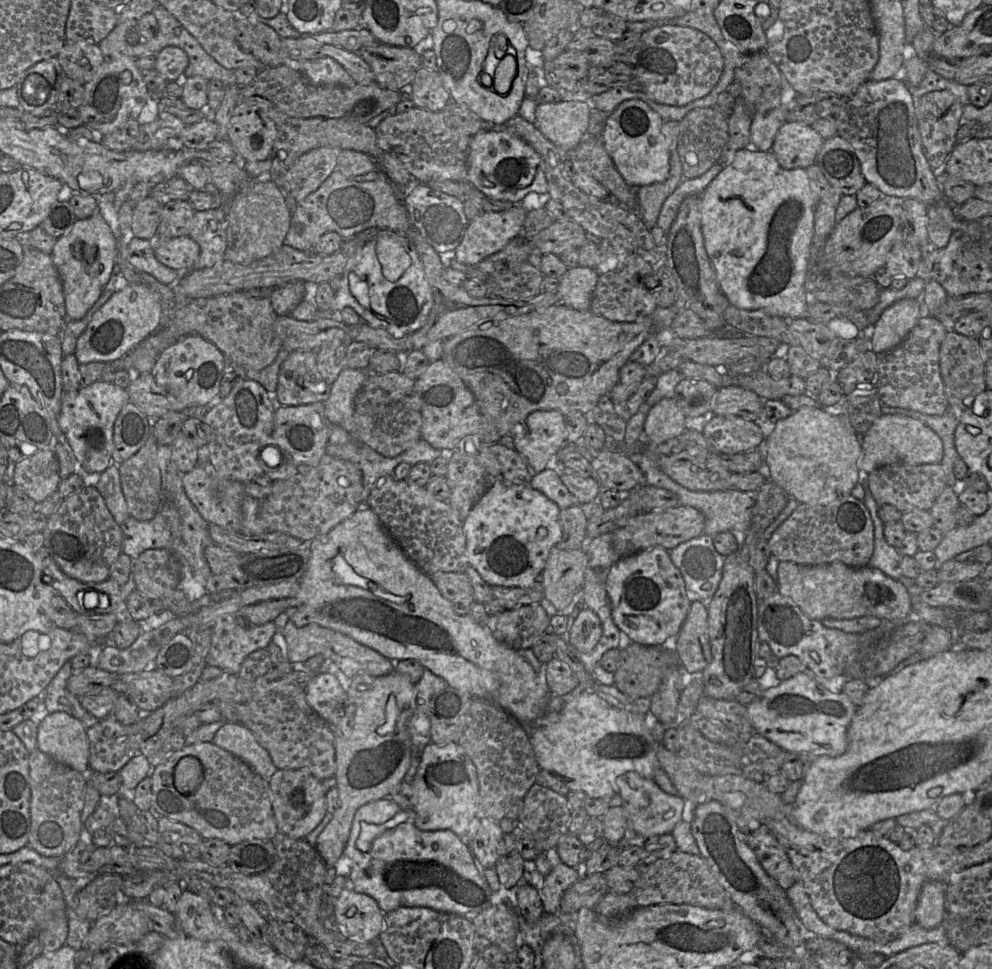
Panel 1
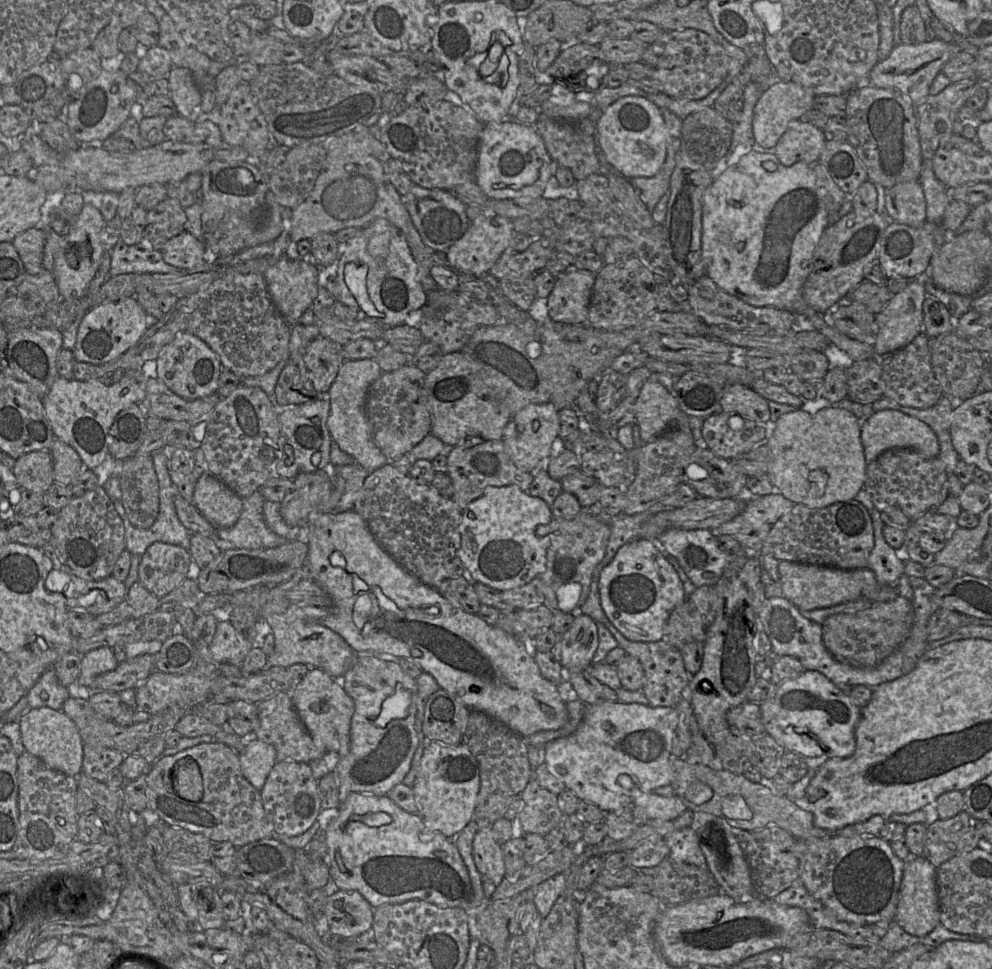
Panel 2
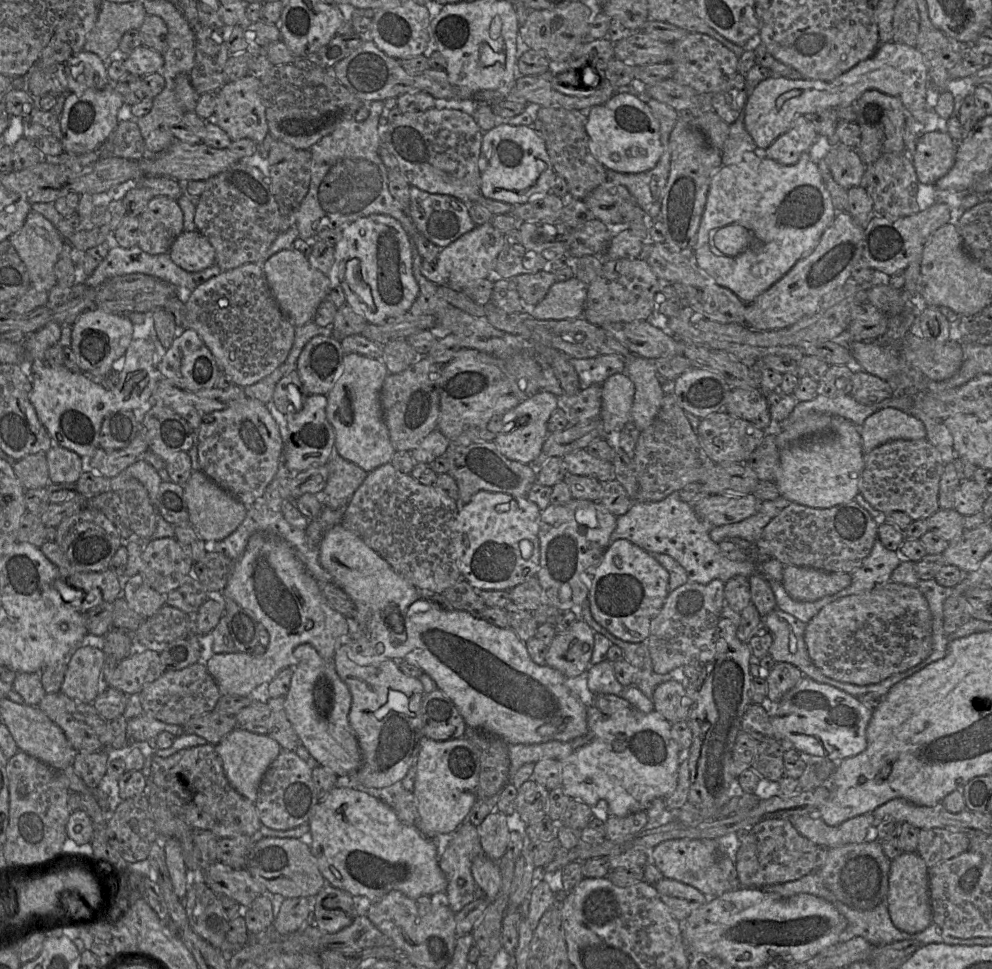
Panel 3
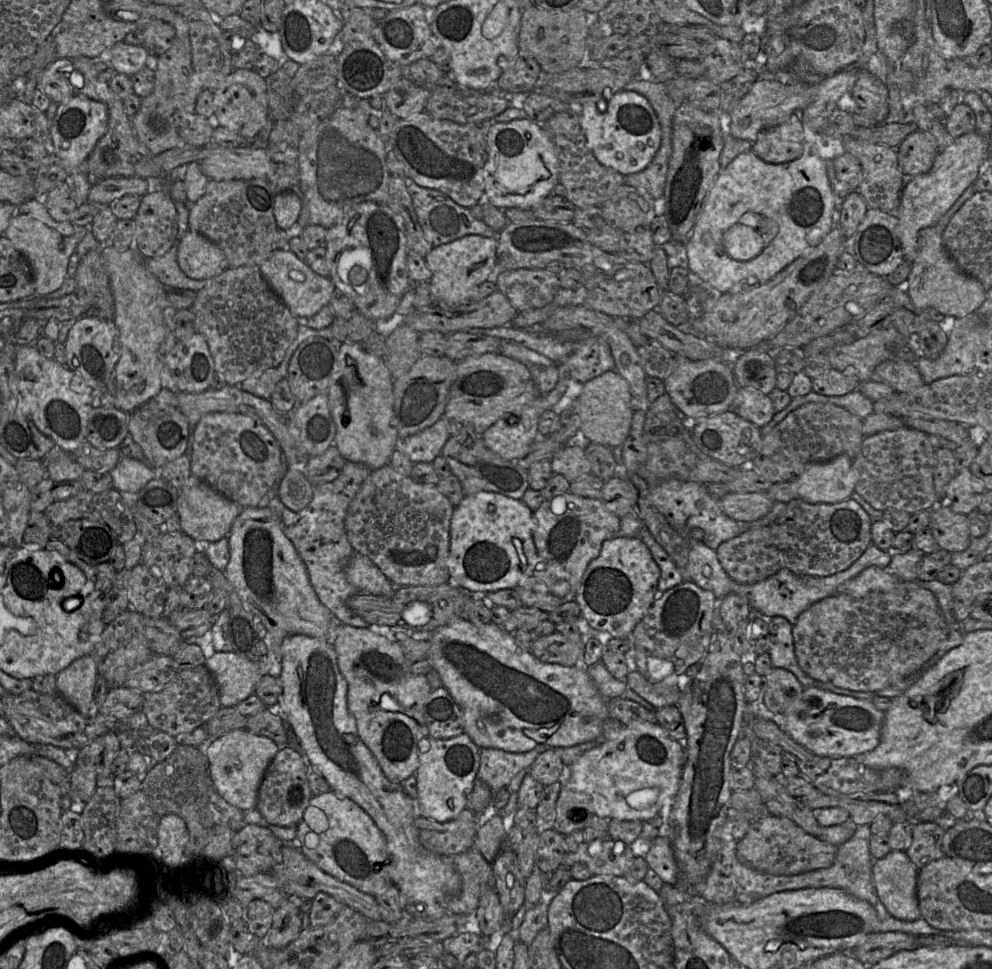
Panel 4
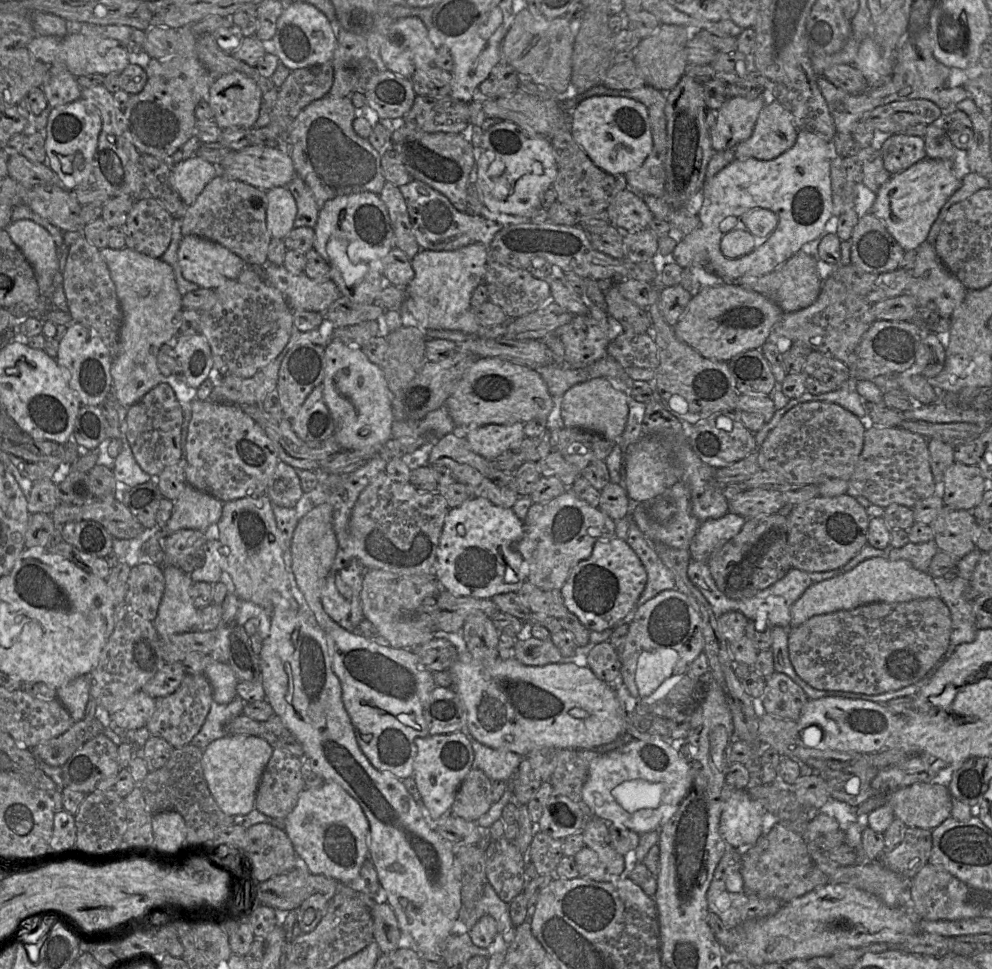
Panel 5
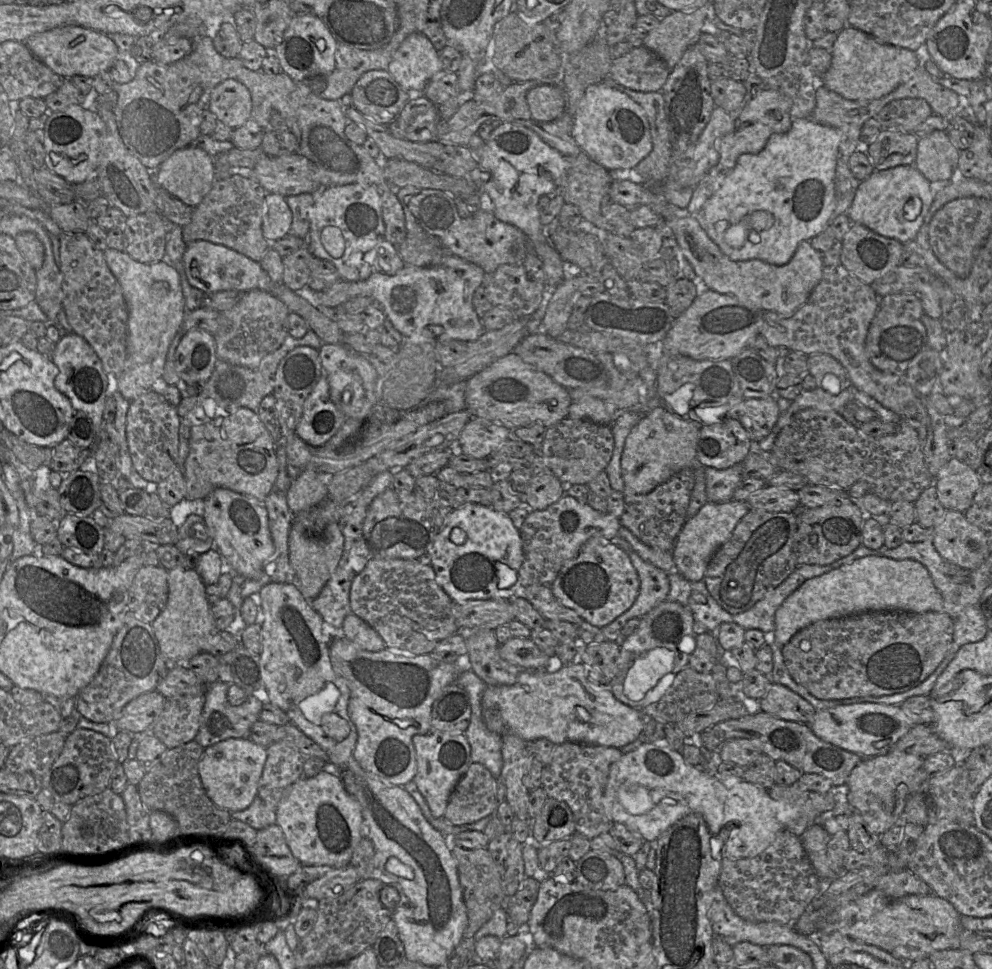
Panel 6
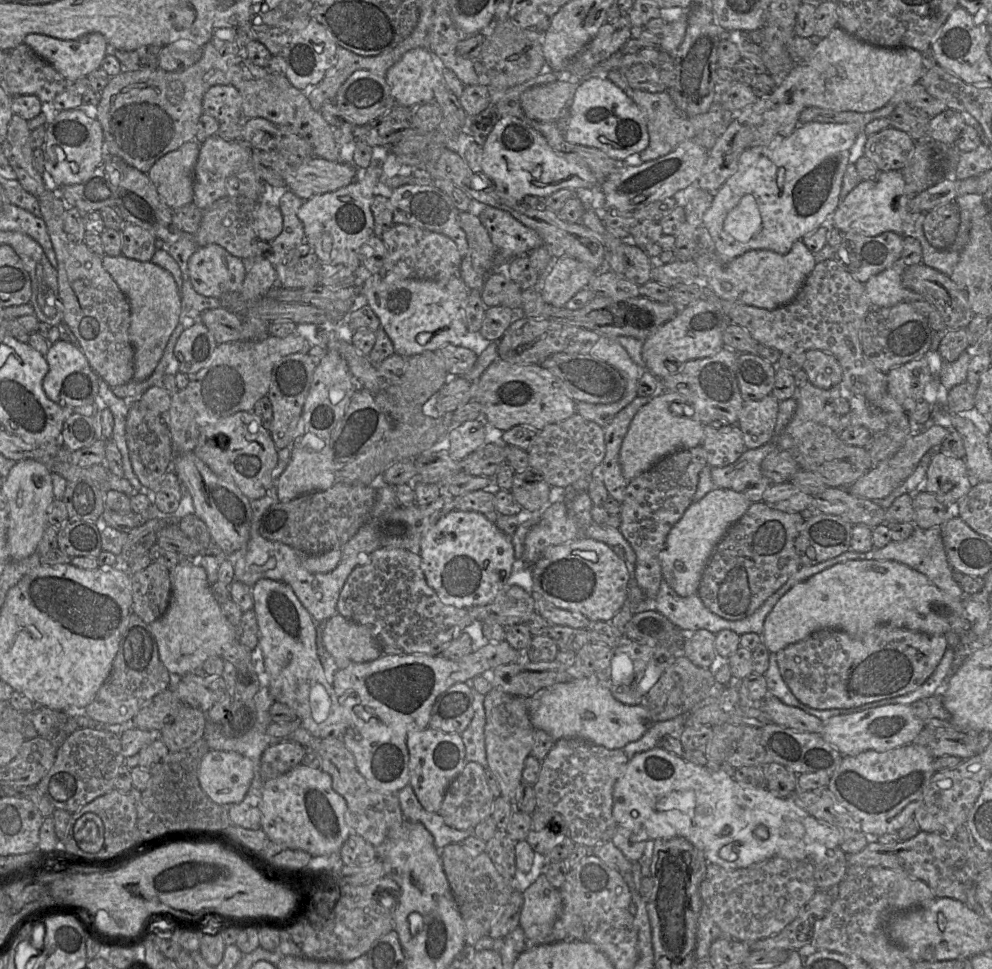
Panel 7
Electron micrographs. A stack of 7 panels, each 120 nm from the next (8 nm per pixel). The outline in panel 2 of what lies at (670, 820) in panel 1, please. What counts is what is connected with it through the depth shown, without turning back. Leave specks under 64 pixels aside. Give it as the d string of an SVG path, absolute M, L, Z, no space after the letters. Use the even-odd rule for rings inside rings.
M628 775L619 776L618 782L628 791L632 803L644 812L647 820L674 820L687 810L679 796L664 797L644 792Z

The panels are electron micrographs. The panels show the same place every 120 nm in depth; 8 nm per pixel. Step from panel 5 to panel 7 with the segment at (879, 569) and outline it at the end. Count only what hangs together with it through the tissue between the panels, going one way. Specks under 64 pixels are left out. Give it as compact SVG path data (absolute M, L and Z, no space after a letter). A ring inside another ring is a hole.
M850 560L829 567L793 586L767 615L762 643L770 653L777 654L819 630L842 630L853 637L859 637L881 625L929 635L944 635L948 632L963 635L969 629L962 598L954 598L943 592L920 572L891 560Z

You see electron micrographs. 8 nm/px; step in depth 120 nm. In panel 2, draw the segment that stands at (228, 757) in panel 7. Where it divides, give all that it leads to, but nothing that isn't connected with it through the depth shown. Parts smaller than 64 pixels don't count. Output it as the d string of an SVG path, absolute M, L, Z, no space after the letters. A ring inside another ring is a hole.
M249 737L239 752L239 761L244 777L253 787L261 790L277 762L276 749L271 744Z

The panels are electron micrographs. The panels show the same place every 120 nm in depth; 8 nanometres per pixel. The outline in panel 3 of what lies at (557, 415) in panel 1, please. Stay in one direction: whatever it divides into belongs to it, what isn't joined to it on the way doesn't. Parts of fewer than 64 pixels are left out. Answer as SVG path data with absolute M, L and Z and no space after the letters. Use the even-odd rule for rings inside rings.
M540 391L531 398L520 402L497 419L497 435L494 443L508 459L531 465L540 455L549 434L547 423L553 412L558 409L558 397L547 391Z

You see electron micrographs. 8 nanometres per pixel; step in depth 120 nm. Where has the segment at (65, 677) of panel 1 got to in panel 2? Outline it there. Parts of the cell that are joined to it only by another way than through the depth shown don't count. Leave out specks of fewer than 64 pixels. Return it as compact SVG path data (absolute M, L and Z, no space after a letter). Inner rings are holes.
M54 667L48 668L26 695L31 709L48 707L54 710L62 710L64 702L71 696L86 697L78 686L61 685Z

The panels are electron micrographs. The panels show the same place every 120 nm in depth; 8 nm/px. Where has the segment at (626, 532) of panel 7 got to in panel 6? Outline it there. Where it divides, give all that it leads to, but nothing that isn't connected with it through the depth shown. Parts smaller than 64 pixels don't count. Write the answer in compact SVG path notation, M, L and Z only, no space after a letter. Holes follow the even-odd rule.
M694 467L675 473L647 494L625 496L625 508L620 524L645 545L662 551L672 551L677 536L688 519L686 516L694 487Z

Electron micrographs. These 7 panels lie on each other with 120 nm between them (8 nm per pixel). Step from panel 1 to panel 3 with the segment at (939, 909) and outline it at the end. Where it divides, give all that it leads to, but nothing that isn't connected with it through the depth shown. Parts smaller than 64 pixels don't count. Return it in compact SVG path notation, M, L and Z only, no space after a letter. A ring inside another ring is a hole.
M902 852L890 862L886 901L892 922L904 932L918 933L932 923L928 870L925 861L916 852Z

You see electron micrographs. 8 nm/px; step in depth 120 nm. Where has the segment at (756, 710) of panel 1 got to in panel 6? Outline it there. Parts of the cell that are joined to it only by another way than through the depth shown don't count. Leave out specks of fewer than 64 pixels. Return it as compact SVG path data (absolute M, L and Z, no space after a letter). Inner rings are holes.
M863 703L816 710L813 720L807 725L821 740L858 754L862 758L872 758L888 752L914 723L898 705Z

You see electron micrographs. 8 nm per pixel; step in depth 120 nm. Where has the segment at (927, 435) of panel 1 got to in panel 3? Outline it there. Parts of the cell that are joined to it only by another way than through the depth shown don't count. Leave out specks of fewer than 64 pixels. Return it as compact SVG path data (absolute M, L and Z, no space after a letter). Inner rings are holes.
M887 407L868 416L859 427L863 453L890 440L918 440L926 438L926 429L916 417Z

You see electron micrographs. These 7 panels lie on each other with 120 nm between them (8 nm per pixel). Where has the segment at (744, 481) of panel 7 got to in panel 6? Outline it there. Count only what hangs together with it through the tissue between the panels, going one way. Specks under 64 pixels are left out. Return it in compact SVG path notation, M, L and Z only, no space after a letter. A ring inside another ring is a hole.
M741 464L727 469L705 467L707 501L725 503L733 497L733 492L743 479Z

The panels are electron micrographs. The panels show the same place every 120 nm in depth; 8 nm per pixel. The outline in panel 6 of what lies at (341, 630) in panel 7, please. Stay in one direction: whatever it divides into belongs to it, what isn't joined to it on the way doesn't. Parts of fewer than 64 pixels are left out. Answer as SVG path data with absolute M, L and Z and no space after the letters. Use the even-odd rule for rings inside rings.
M348 614L342 625L344 638L364 650L377 652L386 649L381 636L363 619L355 614Z

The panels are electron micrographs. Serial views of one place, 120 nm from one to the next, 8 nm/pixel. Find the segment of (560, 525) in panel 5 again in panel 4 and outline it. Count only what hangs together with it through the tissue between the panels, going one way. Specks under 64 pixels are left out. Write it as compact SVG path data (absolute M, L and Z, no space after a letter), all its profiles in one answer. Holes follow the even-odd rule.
M569 492L545 500L533 516L533 541L538 563L532 577L542 582L550 594L560 598L564 603L572 602L588 564L599 556L603 542L618 536L620 518L608 511L602 500L583 498Z

